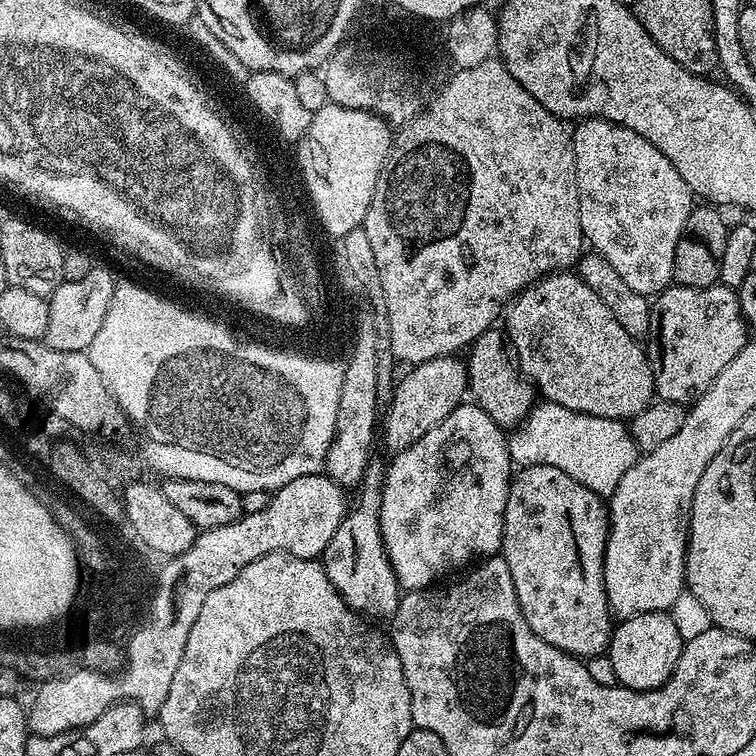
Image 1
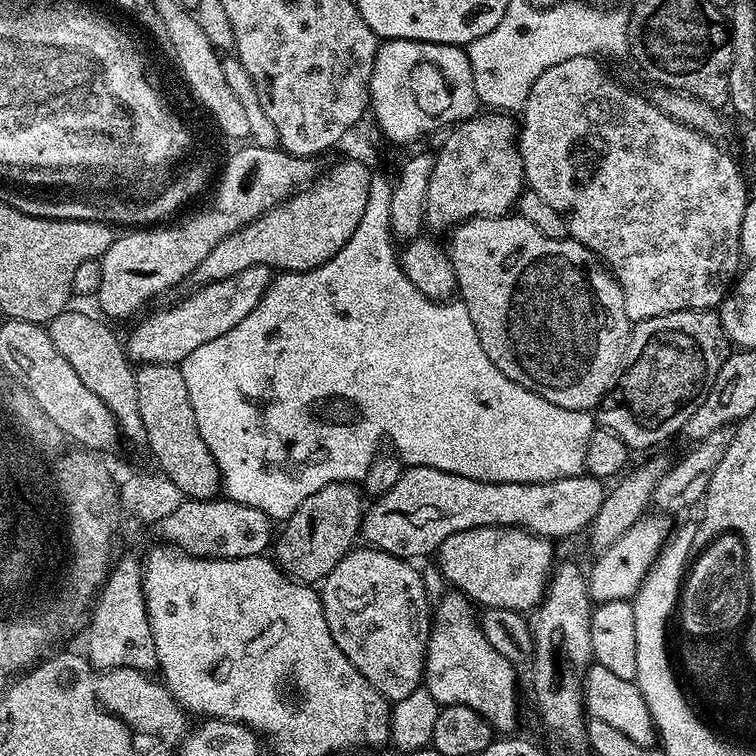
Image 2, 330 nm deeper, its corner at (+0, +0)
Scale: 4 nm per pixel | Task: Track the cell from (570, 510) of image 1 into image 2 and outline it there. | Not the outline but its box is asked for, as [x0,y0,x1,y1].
[434,524,558,614]

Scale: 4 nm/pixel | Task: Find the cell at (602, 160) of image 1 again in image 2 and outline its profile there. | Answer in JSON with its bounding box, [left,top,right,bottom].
[518,56,750,322]

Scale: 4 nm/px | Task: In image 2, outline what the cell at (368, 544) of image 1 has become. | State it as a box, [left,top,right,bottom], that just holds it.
[320,547,432,702]

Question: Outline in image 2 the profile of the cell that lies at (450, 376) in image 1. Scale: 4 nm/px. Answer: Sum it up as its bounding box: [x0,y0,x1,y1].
[274,481,365,586]

